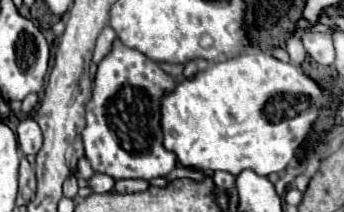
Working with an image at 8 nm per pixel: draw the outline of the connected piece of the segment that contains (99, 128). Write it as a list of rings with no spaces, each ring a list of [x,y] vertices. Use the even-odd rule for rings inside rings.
[[[120,40],[114,42],[112,52],[98,64],[94,78],[94,94],[86,104],[86,128],[82,130],[82,140],[86,156],[96,172],[108,174],[116,180],[120,178],[144,178],[152,180],[158,176],[168,176],[176,168],[176,154],[162,148],[160,130],[160,98],[164,92],[174,88],[174,78],[168,76],[154,60],[144,54],[126,48]]]

